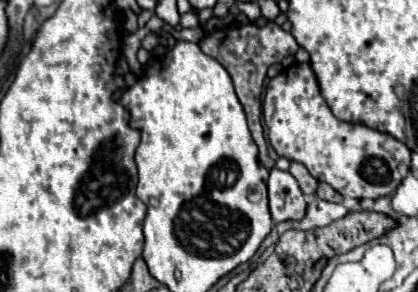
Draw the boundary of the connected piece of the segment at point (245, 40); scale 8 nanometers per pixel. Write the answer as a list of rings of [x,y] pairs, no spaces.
[[[269,22],[265,28],[257,28],[257,26],[229,26],[229,28],[221,28],[211,32],[207,38],[203,38],[199,42],[199,48],[215,58],[231,76],[233,84],[235,84],[235,92],[239,94],[239,102],[245,108],[247,114],[247,122],[249,122],[249,130],[253,134],[253,140],[259,146],[259,160],[263,162],[263,166],[271,168],[273,160],[267,156],[267,142],[263,138],[263,126],[261,126],[261,92],[263,92],[263,82],[265,82],[265,74],[267,68],[275,62],[281,62],[285,56],[295,54],[299,50],[297,40],[293,38],[291,32],[283,30],[279,24]]]

